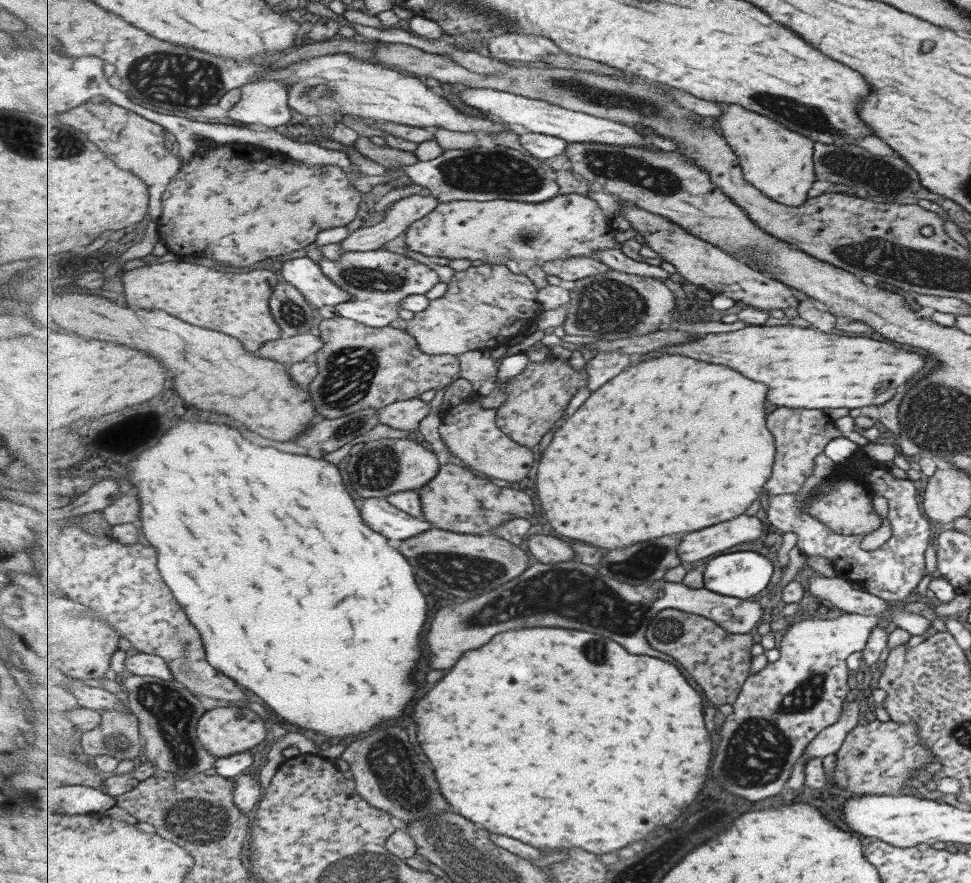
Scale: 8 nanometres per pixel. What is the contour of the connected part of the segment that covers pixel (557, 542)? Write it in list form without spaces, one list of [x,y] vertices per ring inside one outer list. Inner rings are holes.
[[[553,534],[531,536],[528,540],[528,549],[536,562],[545,564],[559,564],[577,559],[575,549]]]

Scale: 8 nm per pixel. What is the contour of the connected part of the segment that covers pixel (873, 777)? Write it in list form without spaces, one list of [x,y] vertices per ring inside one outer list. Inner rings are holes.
[[[891,719],[886,722],[861,720],[847,733],[838,748],[830,777],[835,786],[855,794],[897,795],[911,778],[915,778],[912,770],[923,769],[927,763],[938,760],[929,747],[919,742],[915,723],[898,723]]]

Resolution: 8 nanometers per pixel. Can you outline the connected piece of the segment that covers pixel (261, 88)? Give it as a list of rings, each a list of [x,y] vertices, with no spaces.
[[[261,80],[242,89],[242,99],[227,111],[227,117],[261,129],[275,129],[297,120],[290,107],[284,80]]]

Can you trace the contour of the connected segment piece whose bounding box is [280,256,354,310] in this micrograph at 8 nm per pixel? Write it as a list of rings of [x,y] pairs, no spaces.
[[[299,257],[283,262],[282,278],[298,288],[315,310],[323,306],[335,307],[352,298],[346,290],[337,286],[311,258]]]

